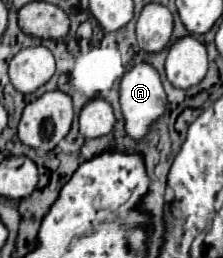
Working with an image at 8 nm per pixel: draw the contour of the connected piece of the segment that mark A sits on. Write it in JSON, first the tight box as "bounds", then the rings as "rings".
{"bounds":[120,61,166,139],"rings":[[[140,61],[130,71],[126,71],[126,75],[120,81],[120,105],[126,119],[126,133],[134,139],[144,137],[150,123],[156,121],[166,111],[166,93],[158,71],[150,63]]]}

